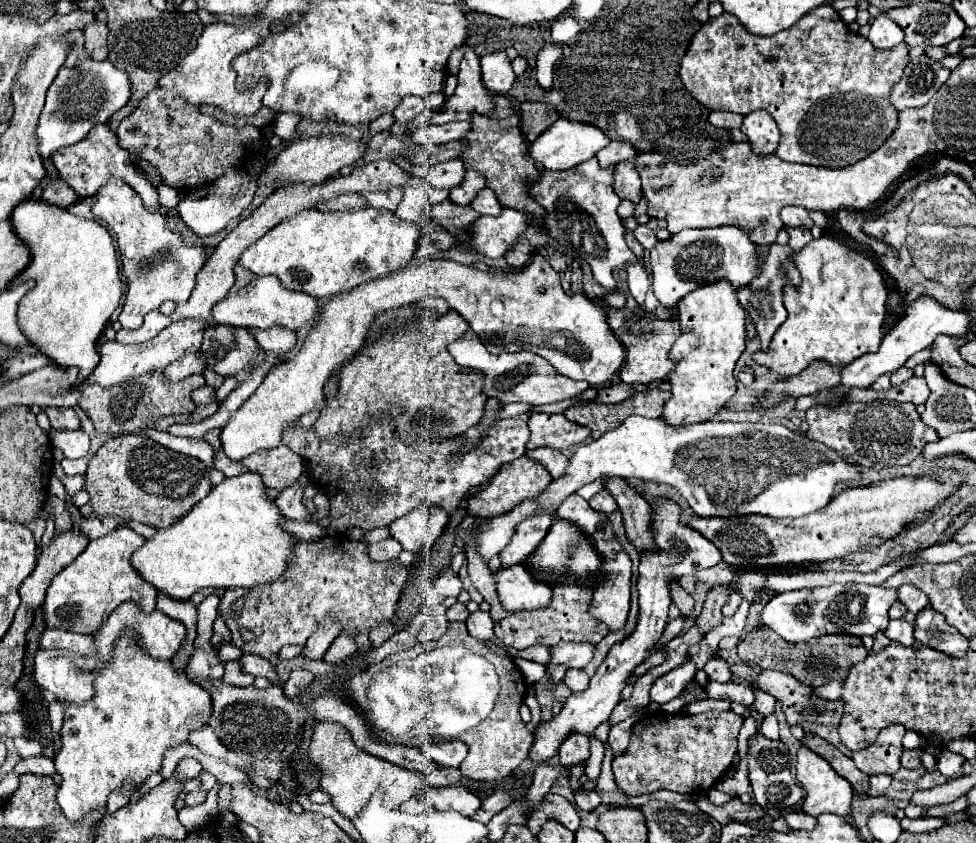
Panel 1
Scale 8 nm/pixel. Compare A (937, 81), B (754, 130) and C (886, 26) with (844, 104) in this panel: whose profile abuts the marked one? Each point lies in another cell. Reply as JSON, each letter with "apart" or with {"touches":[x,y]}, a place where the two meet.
{"A":{"touches":[896,84]},"B":{"touches":[773,120]},"C":{"touches":[881,50]}}

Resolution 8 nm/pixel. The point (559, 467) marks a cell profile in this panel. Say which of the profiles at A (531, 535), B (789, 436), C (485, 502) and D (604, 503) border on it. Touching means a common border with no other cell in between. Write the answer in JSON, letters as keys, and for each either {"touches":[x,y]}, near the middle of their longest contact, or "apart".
{"A":"apart","B":{"touches":[565,473]},"C":{"touches":[541,464]},"D":"apart"}

